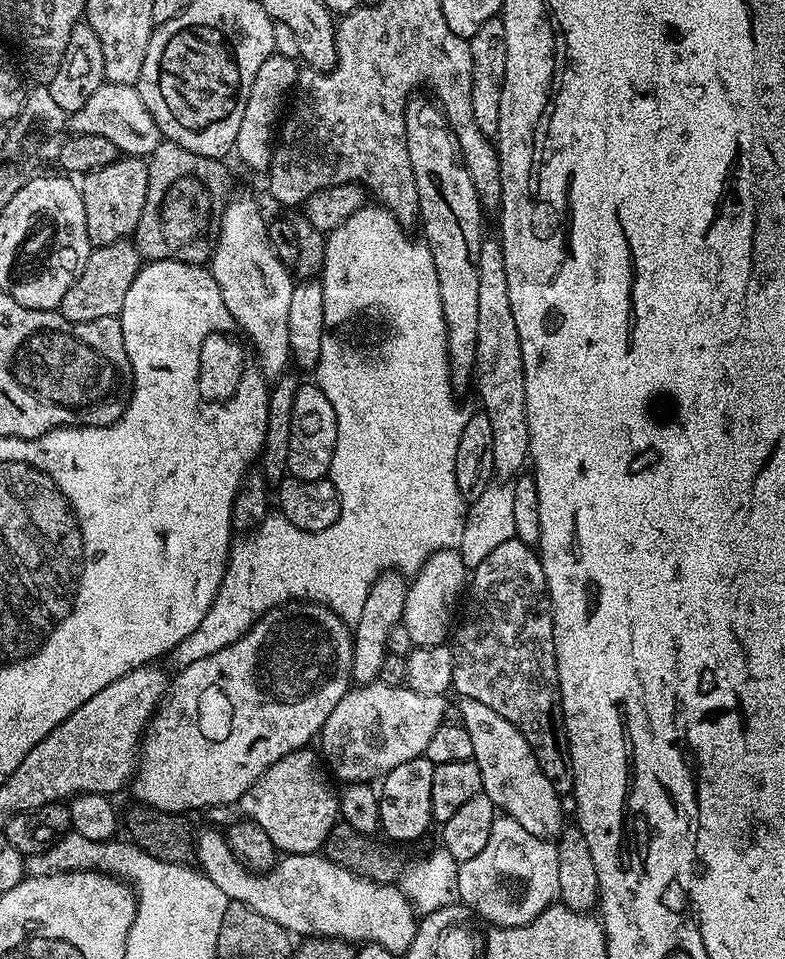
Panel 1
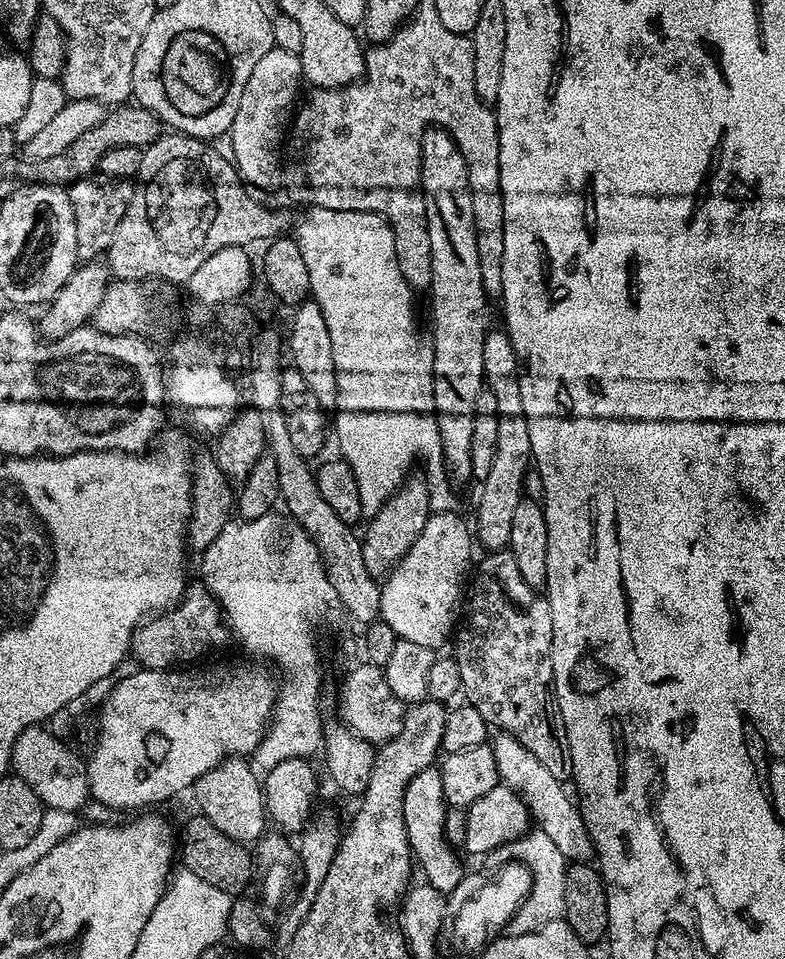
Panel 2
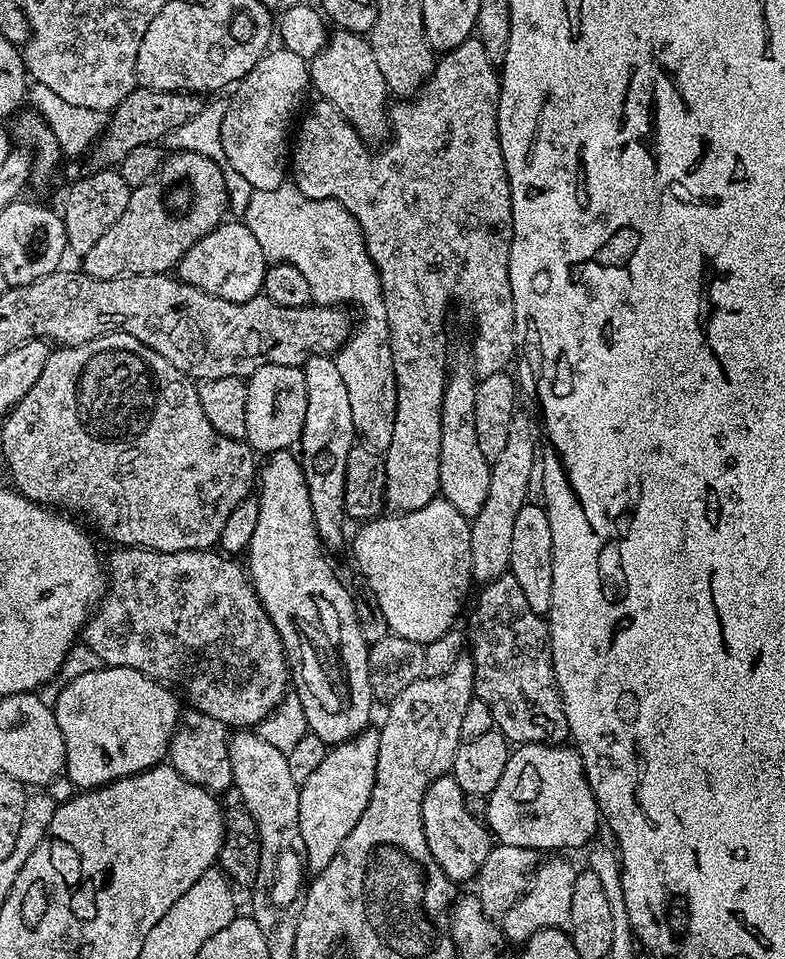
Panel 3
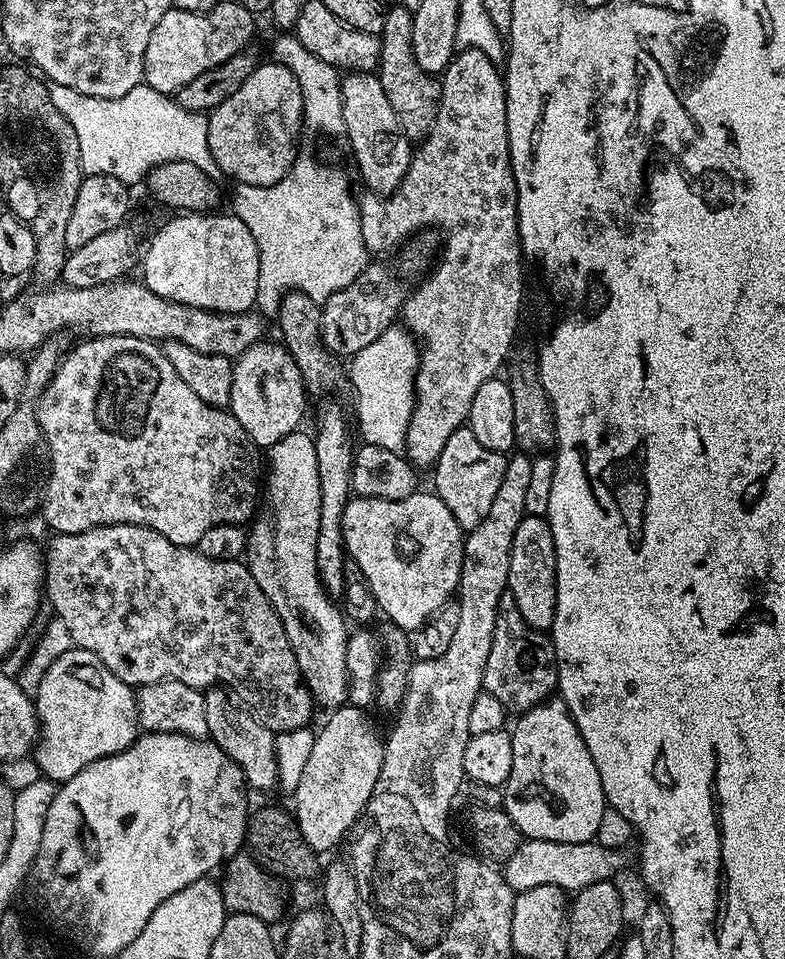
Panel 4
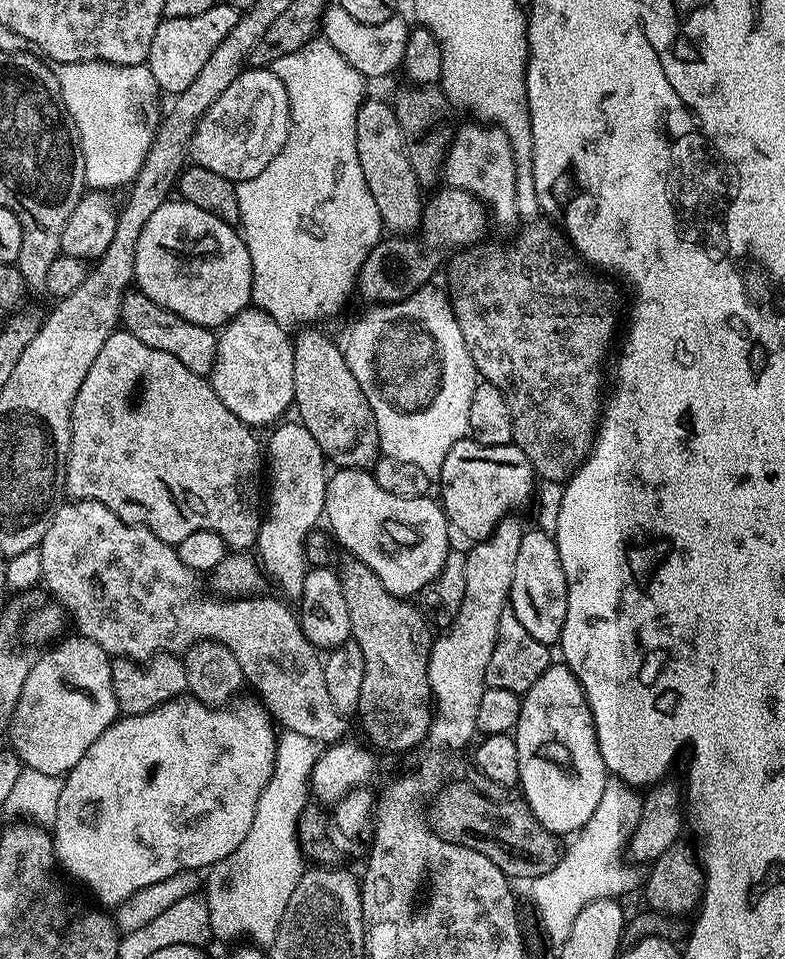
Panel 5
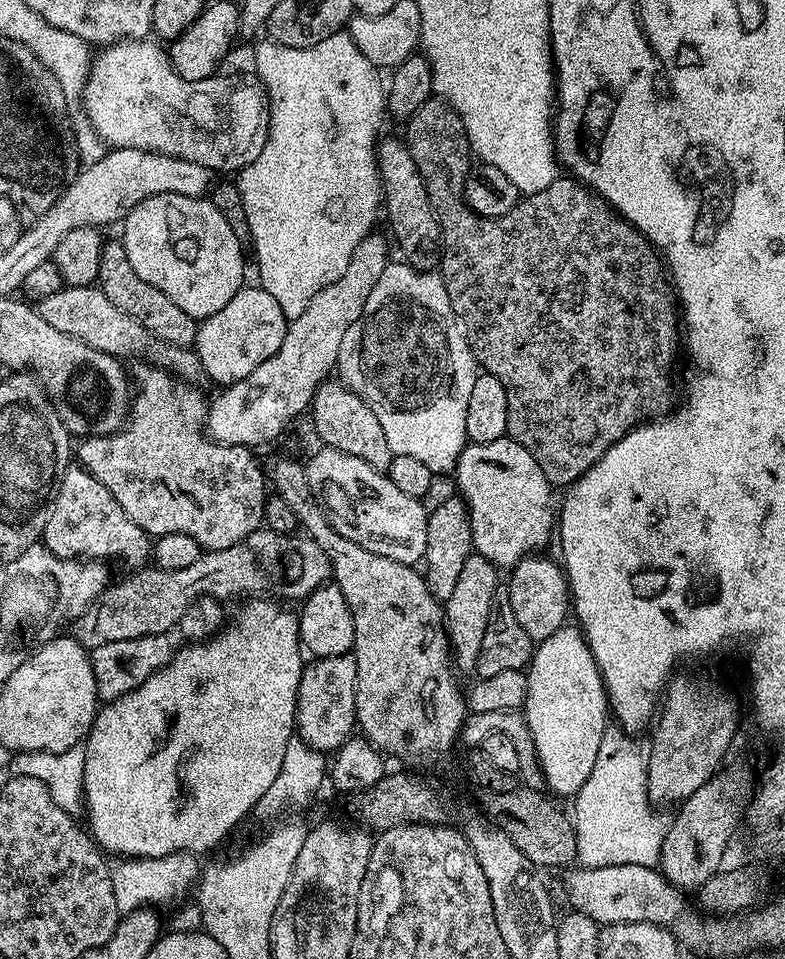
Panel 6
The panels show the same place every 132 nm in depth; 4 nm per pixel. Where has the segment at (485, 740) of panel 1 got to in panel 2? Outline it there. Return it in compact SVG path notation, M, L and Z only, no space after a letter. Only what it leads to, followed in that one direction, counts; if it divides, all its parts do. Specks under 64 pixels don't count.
M495 733L491 739L492 753L500 779L508 788L514 789L529 810L535 827L554 841L554 846L562 850L565 861L588 862L593 859L594 849L588 827L580 817L577 805L566 794L565 785L554 778L550 770L535 758L534 754L508 733Z

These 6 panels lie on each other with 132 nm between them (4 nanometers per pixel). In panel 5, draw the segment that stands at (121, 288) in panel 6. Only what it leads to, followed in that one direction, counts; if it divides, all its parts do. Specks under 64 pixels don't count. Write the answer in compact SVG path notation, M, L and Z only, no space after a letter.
M129 290L124 293L124 301L120 307L120 319L123 327L138 342L146 342L154 350L162 350L162 354L174 354L186 370L207 377L216 365L217 333L211 328L203 328L194 322L186 322L178 314L158 306L149 296L139 290Z

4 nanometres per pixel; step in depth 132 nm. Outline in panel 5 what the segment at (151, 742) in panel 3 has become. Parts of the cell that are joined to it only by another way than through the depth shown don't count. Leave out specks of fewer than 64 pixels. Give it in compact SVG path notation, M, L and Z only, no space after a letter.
M72 634L69 640L61 639L41 657L30 670L22 687L16 711L10 717L12 743L10 748L20 758L25 768L33 768L48 776L63 777L102 738L102 734L118 719L116 695L112 685L112 660L98 642L88 640L79 634Z

